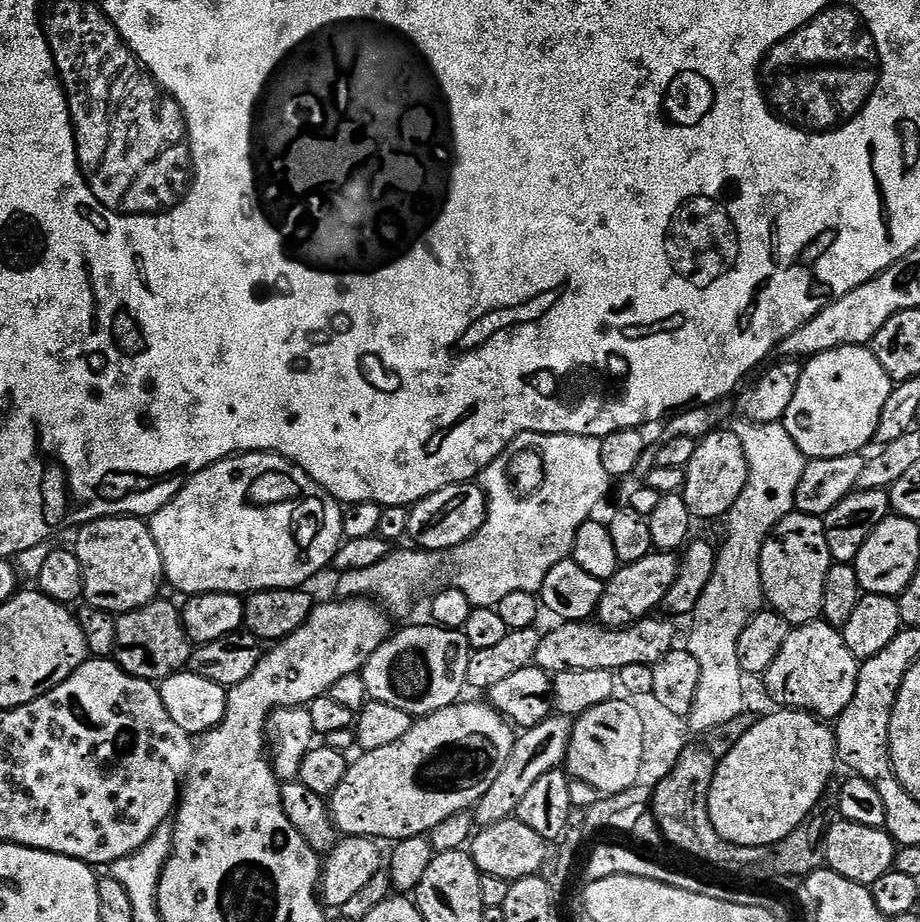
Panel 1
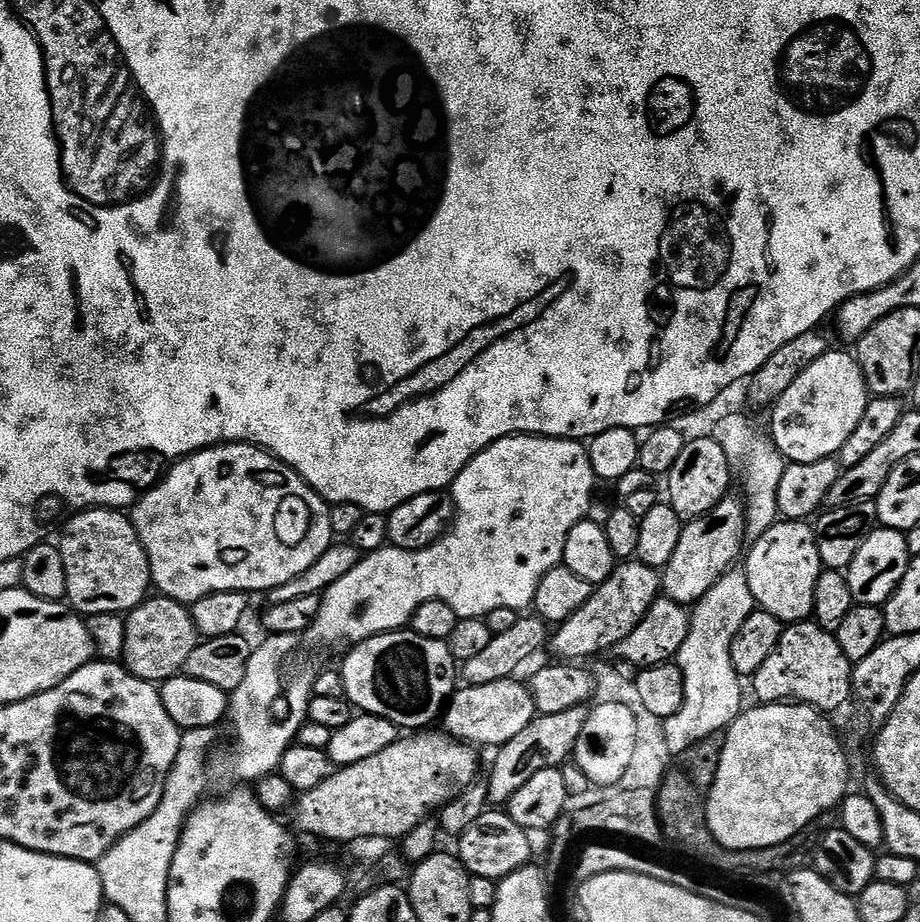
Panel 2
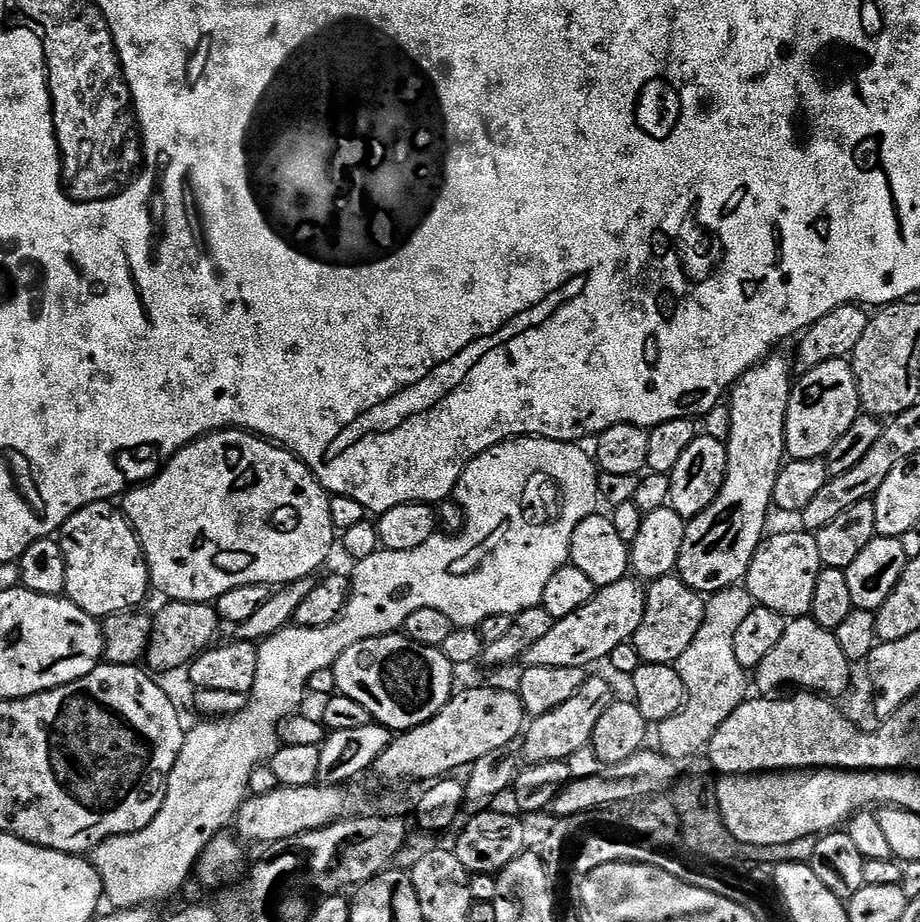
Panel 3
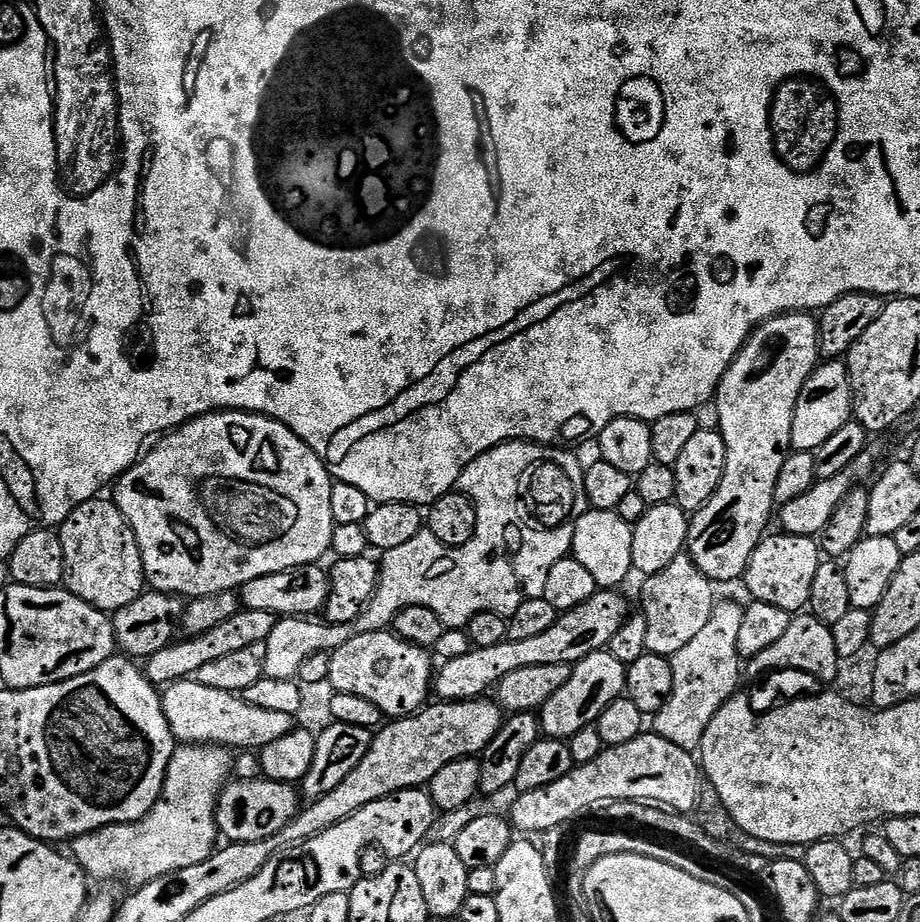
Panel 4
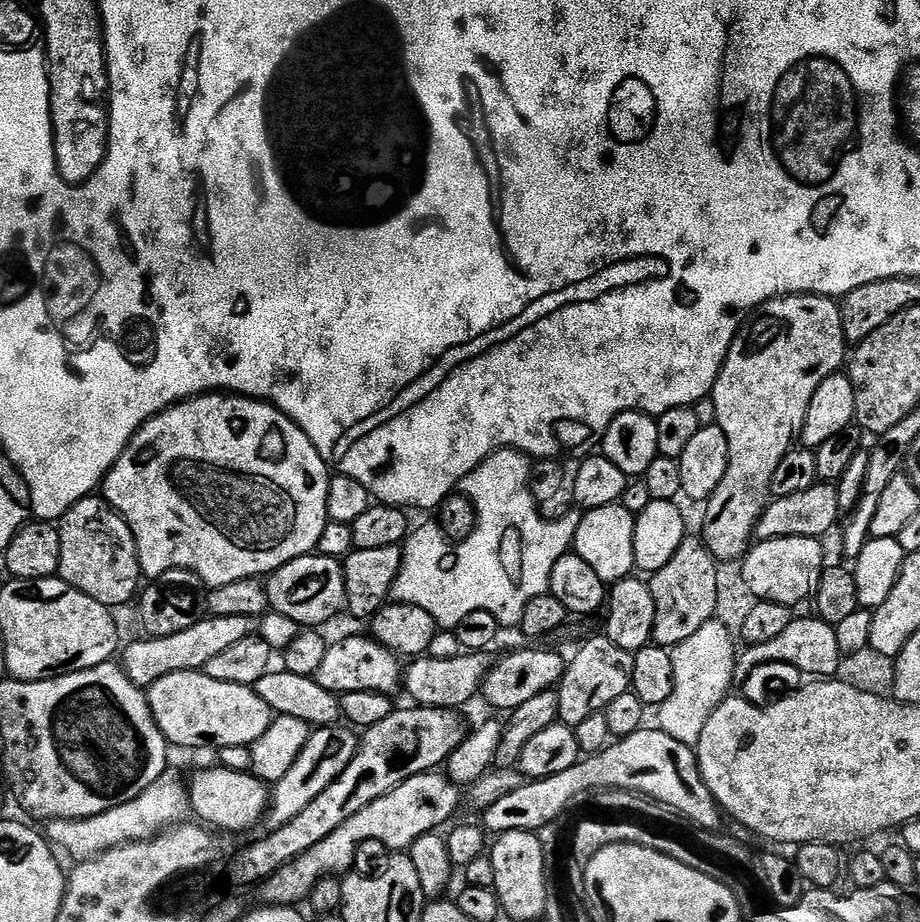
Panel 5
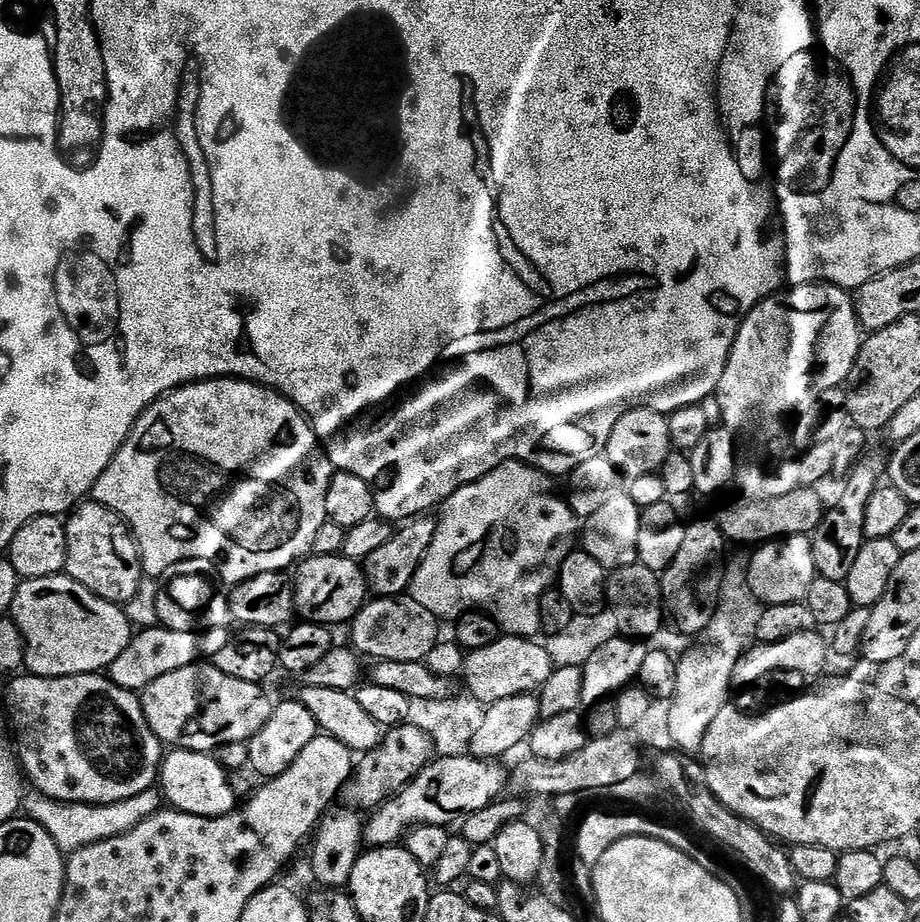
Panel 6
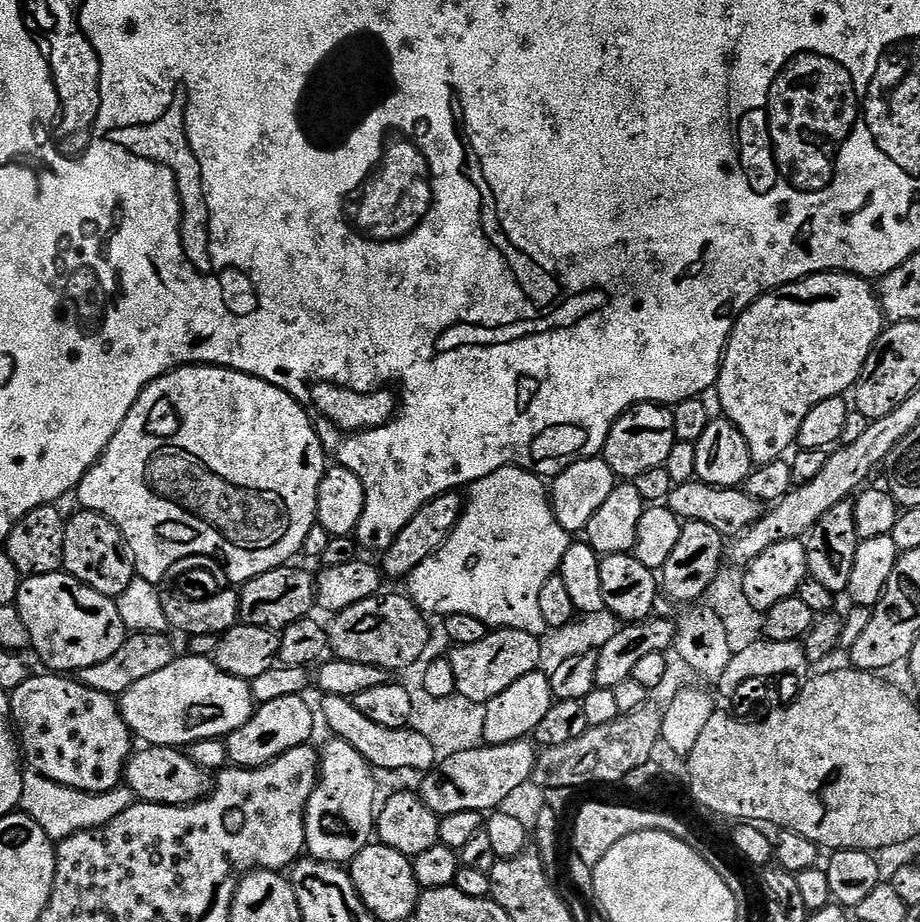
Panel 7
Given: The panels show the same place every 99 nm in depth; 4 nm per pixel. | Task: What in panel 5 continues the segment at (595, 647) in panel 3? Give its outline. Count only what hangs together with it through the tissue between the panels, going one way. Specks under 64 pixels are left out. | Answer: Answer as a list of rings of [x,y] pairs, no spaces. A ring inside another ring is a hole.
[[[469,652],[454,658],[434,658],[427,654],[417,656],[403,669],[402,688],[408,691],[413,705],[421,708],[462,710],[470,698],[481,695],[484,679],[492,669],[493,657],[488,652]]]

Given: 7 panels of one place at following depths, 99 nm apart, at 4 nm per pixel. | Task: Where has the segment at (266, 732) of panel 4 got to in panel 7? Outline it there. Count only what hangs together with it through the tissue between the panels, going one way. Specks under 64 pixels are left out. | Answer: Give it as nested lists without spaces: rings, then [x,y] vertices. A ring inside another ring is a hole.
[[[184,656],[172,660],[170,666],[163,670],[157,670],[142,678],[142,682],[134,682],[125,690],[123,696],[119,697],[120,713],[133,737],[137,741],[148,746],[158,748],[179,748],[187,749],[188,745],[194,742],[202,742],[206,738],[219,740],[226,738],[234,730],[246,726],[250,722],[254,711],[252,699],[252,685],[249,681],[239,680],[230,674],[223,672],[217,666],[215,659],[204,656]]]

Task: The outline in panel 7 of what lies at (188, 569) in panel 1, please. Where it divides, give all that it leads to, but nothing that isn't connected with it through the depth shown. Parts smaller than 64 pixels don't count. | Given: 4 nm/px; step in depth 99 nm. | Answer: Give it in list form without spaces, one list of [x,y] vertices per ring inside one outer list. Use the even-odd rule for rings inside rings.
[[[189,364],[176,368],[150,382],[150,386],[142,390],[138,402],[134,402],[130,414],[126,414],[126,422],[118,426],[118,434],[114,434],[110,446],[106,446],[95,466],[84,475],[74,496],[75,499],[80,499],[81,509],[102,514],[118,526],[128,544],[128,553],[132,556],[136,575],[146,582],[159,585],[160,579],[167,572],[171,573],[176,563],[191,556],[208,556],[218,558],[220,564],[224,563],[224,572],[233,580],[232,584],[242,586],[248,580],[258,578],[258,574],[266,574],[295,561],[292,559],[301,555],[310,528],[318,522],[318,486],[324,477],[326,463],[324,464],[324,444],[320,441],[311,419],[313,420],[313,417],[309,409],[299,404],[289,392],[257,376],[235,372],[233,368],[218,368],[215,364]]]

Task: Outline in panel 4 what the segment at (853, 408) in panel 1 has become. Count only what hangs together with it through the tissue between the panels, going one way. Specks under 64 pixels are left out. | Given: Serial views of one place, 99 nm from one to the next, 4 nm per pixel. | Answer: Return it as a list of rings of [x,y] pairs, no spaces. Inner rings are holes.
[[[840,360],[821,363],[806,378],[806,386],[798,394],[792,427],[792,447],[798,452],[815,453],[828,438],[853,419],[852,383],[848,377],[848,365]]]

